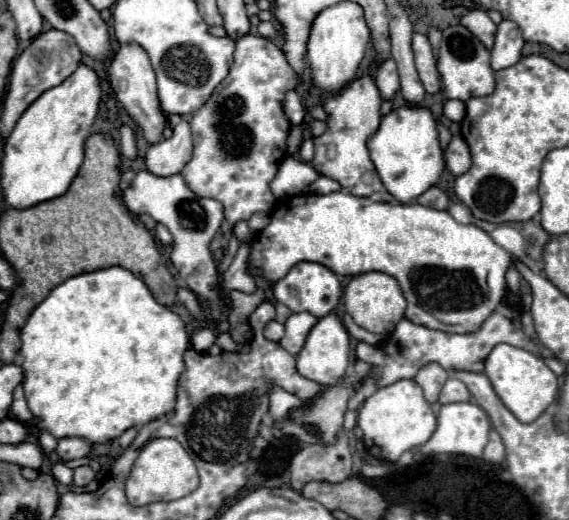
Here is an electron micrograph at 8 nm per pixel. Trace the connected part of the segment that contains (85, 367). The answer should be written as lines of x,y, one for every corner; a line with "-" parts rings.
107,267
69,277
57,285
29,315
21,329
23,389
35,425
55,439
81,437
93,445
117,439
129,427
145,425
175,405
183,353
189,347
185,323
169,307
159,305
147,285
123,267

